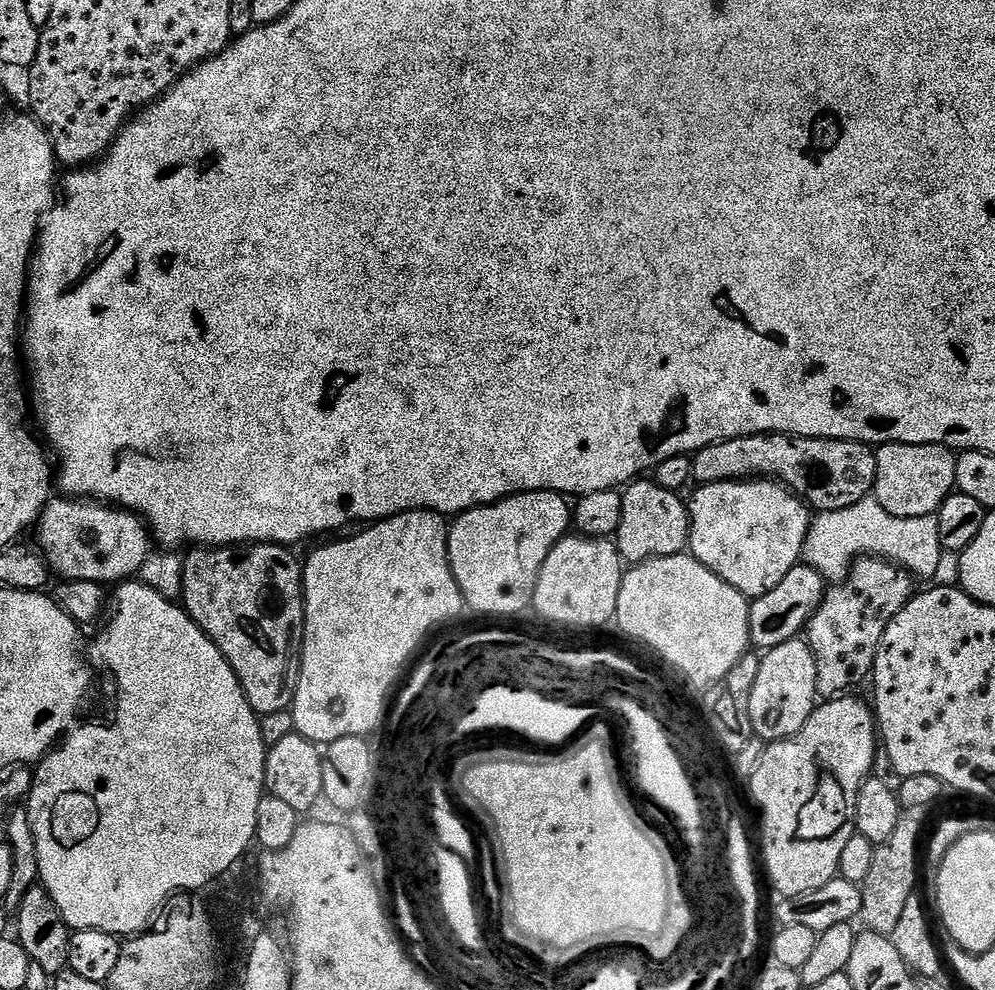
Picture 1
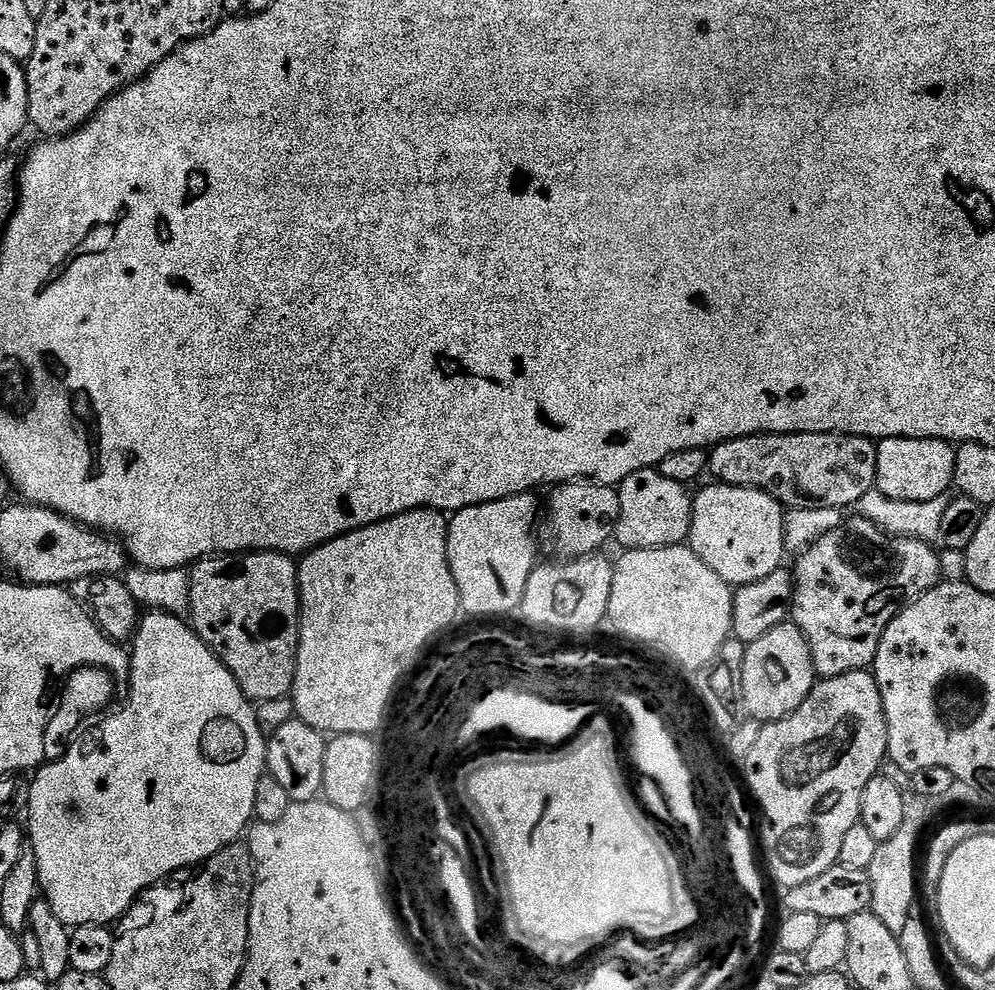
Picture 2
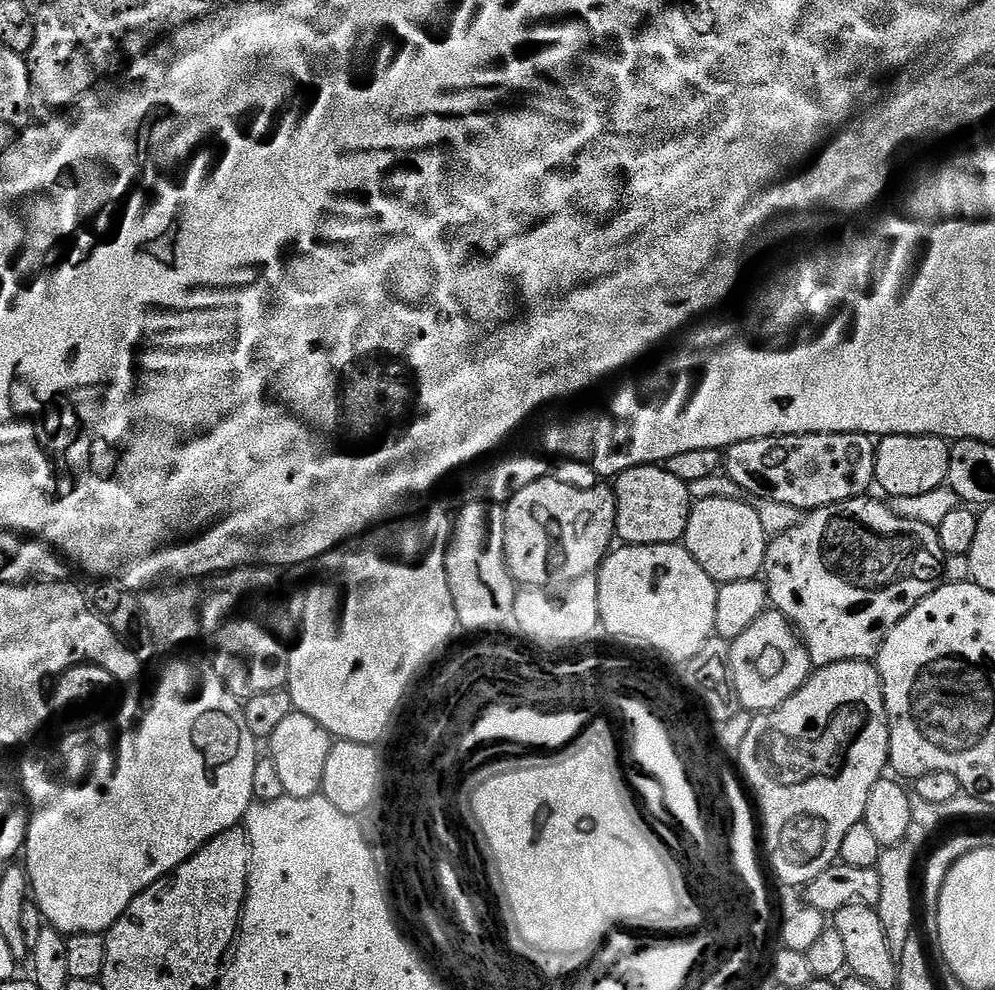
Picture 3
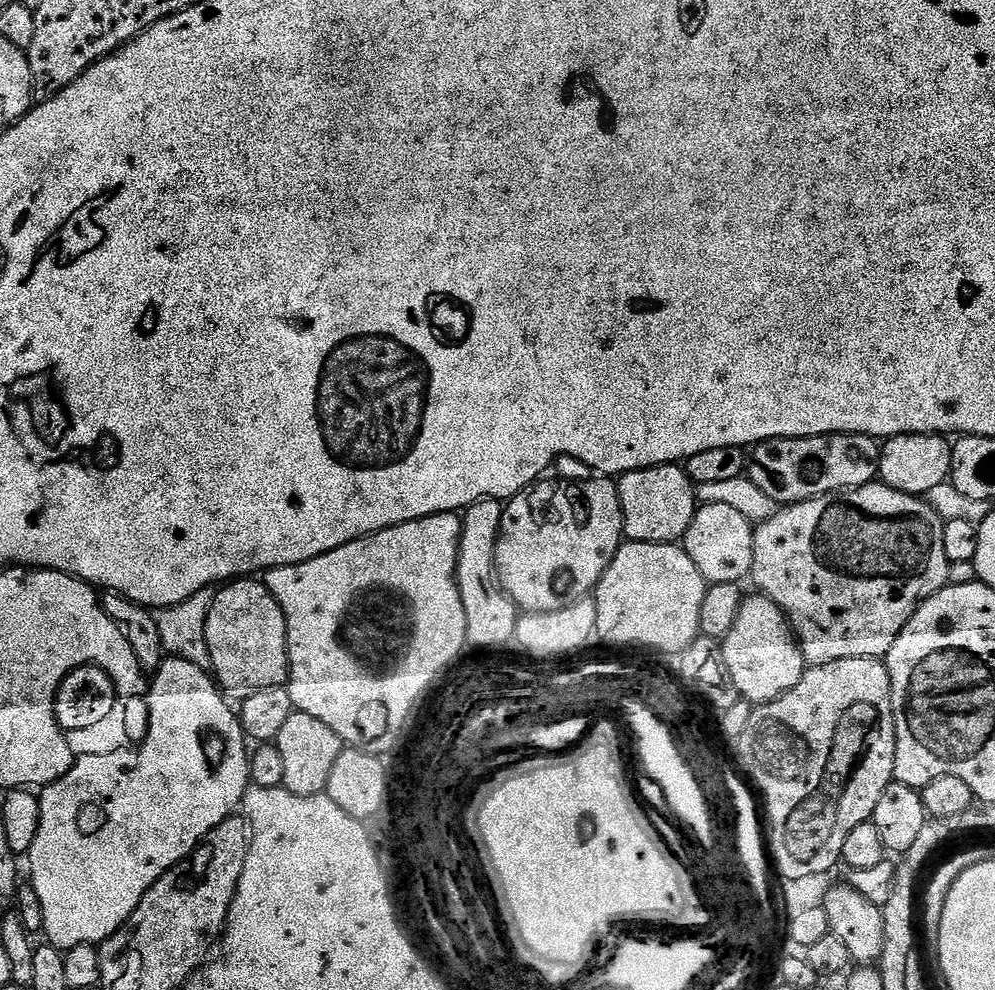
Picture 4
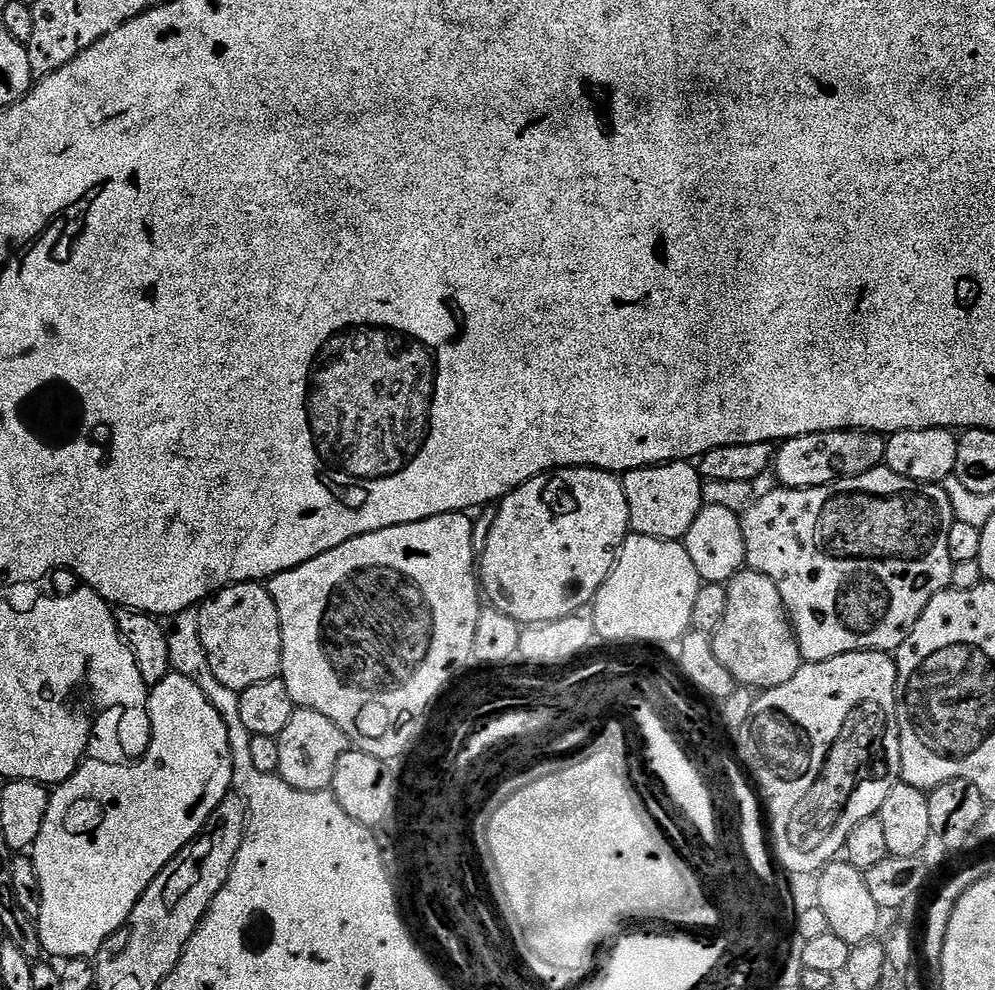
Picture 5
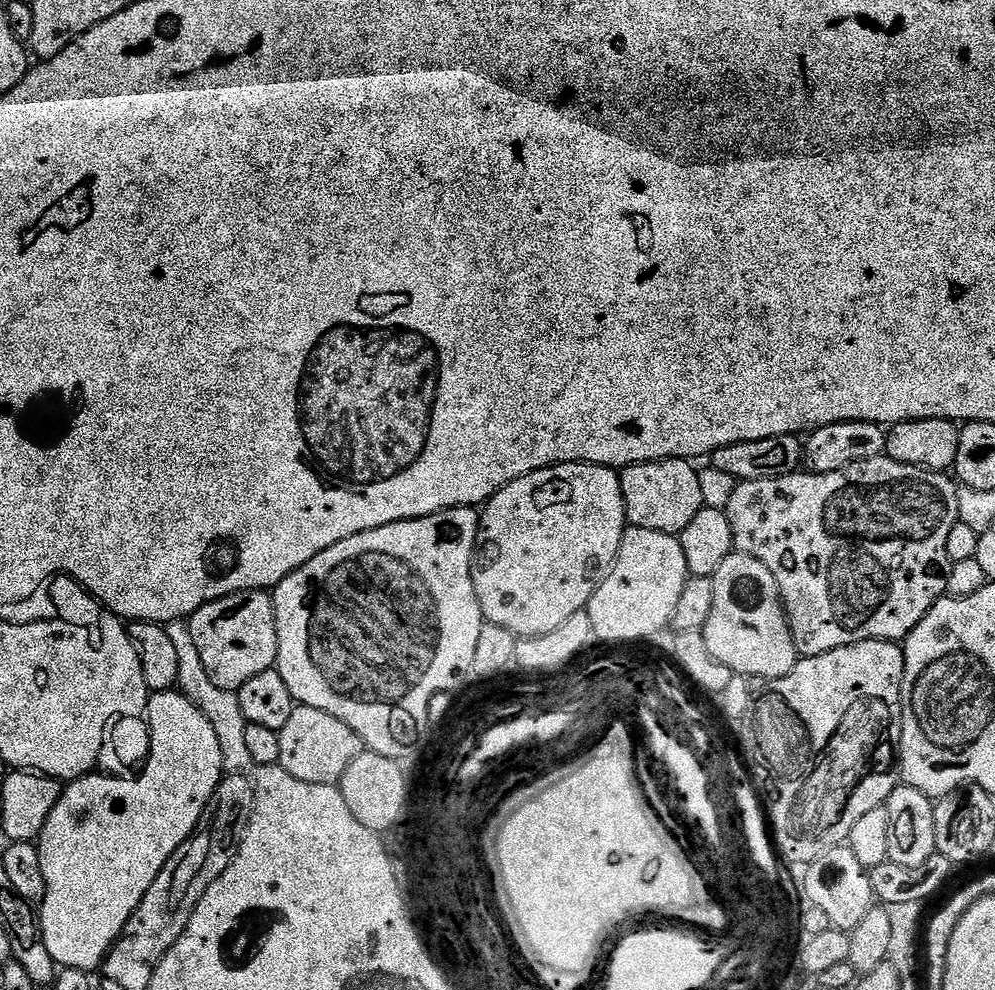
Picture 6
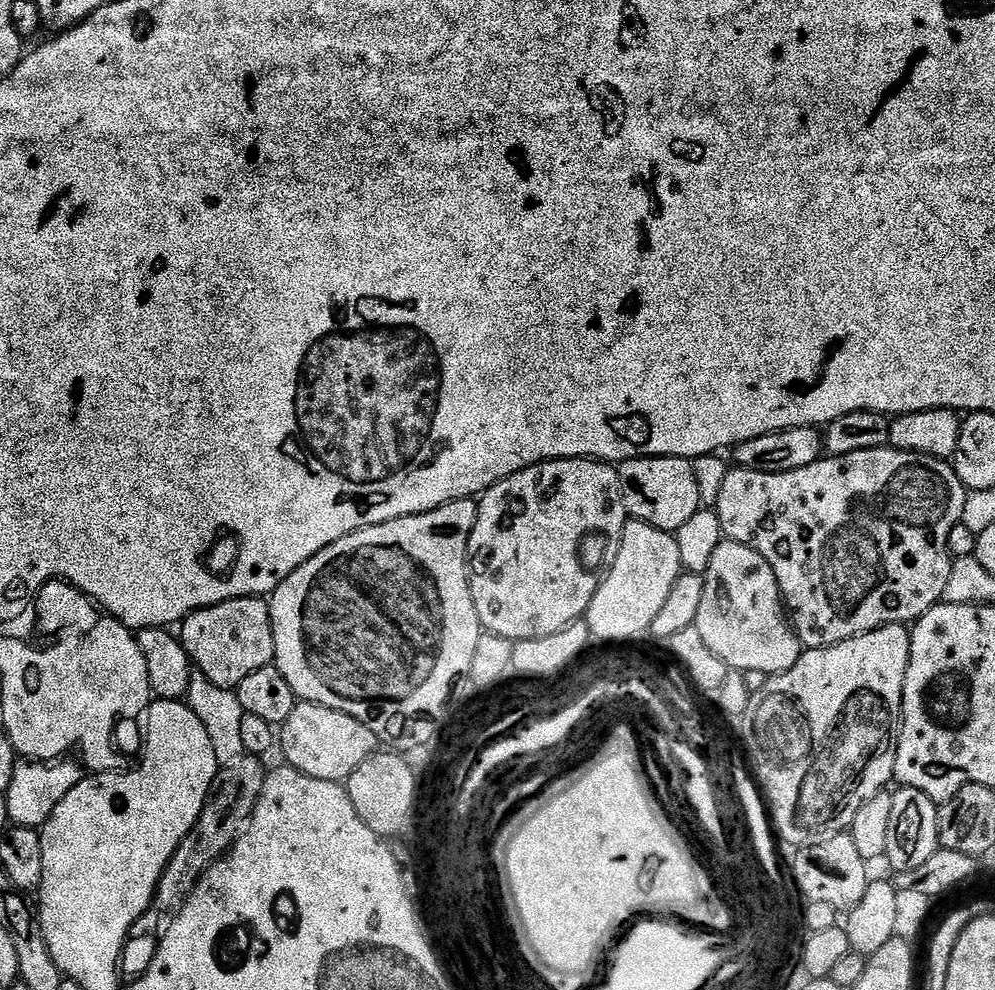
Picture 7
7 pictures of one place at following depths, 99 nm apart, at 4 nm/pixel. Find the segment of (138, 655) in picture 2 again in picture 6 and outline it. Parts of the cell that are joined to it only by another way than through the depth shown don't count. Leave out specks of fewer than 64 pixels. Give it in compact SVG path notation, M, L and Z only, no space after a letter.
M180 690L151 693L150 737L150 759L144 765L144 775L139 776L136 780L123 780L122 778L114 778L110 774L89 774L80 780L73 780L61 791L54 810L50 810L50 818L46 818L46 826L40 835L38 847L42 858L42 874L46 878L48 893L43 904L39 905L38 923L46 942L46 950L50 950L50 958L54 958L54 962L60 968L77 968L92 974L95 973L95 968L97 971L103 965L112 945L119 940L120 935L124 932L126 922L130 922L130 918L138 910L142 898L146 898L146 890L150 890L150 886L154 886L154 878L158 878L158 874L162 874L162 870L166 866L166 862L170 862L174 850L178 850L178 846L182 846L187 840L192 839L192 834L196 831L198 822L202 818L214 790L225 775L226 755L219 744L217 734L214 732L214 726L210 724L206 714Z

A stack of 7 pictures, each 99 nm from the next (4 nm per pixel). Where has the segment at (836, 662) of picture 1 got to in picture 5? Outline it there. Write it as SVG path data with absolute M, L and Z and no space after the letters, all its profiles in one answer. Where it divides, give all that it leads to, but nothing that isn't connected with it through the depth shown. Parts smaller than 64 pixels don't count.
M887 466L871 468L866 474L858 474L850 478L836 480L826 486L813 488L785 488L776 486L773 492L765 496L757 495L752 503L744 509L740 525L746 542L746 564L753 572L764 572L774 586L778 586L778 594L782 594L784 608L792 621L792 630L800 647L800 655L807 663L826 662L830 658L838 658L847 652L886 652L895 654L902 642L910 634L914 622L926 610L926 606L939 592L946 592L952 587L952 566L950 545L946 537L950 535L953 522L952 507L946 490L940 484L923 484L910 478L902 478L902 474L894 474Z

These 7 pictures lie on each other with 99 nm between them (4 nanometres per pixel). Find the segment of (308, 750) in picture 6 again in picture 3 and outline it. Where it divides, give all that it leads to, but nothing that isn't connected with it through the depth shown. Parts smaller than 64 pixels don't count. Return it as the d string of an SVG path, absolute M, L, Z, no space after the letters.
M292 711L290 715L275 728L272 739L267 741L270 758L284 787L284 794L296 800L309 800L317 795L323 786L323 774L326 771L326 760L330 756L334 737L314 718L301 712Z

